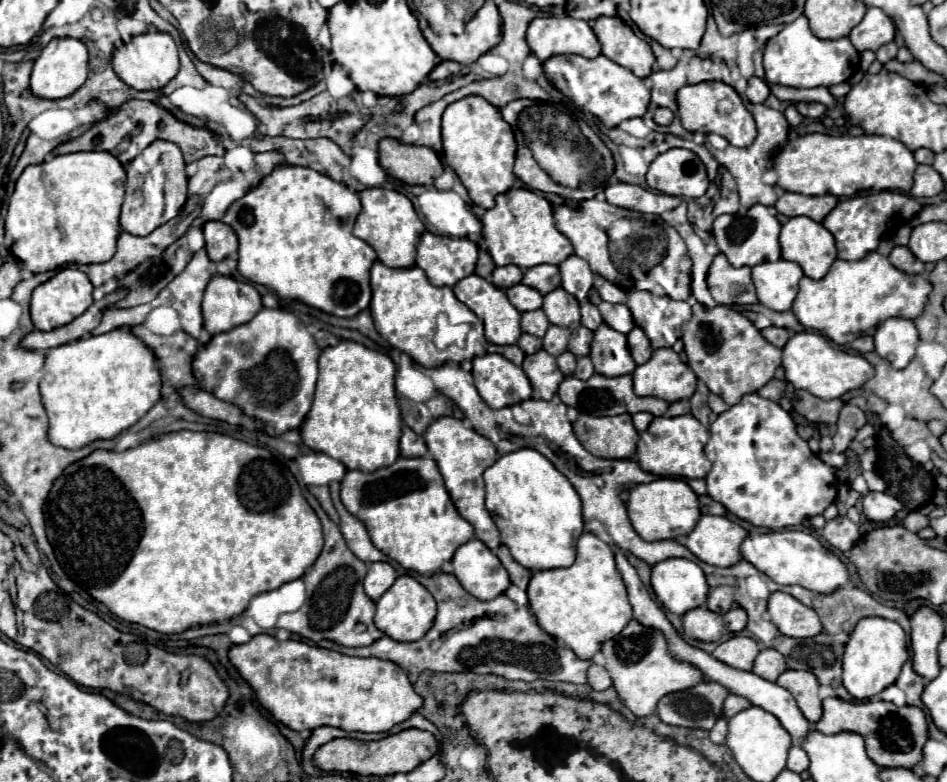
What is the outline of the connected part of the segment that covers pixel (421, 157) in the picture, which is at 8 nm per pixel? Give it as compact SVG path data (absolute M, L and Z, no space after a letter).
M394 138L380 140L380 166L388 176L406 184L432 186L434 178L444 172L438 154L426 146L402 144Z

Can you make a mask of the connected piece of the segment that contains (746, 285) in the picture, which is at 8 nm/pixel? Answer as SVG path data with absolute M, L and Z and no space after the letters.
M718 254L708 270L708 288L718 304L758 304L750 268L734 268L724 254Z

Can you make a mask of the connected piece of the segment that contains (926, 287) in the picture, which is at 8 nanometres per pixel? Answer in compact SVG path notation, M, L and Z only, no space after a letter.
M870 252L858 262L836 260L822 280L804 276L800 280L800 292L792 304L792 312L798 322L808 330L818 330L822 336L836 344L848 344L852 338L874 330L880 322L892 316L914 320L930 294L930 282L916 274L904 274L896 270L888 258L878 252Z

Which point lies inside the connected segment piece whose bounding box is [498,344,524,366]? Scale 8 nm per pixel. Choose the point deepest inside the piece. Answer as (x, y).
(513, 353)

